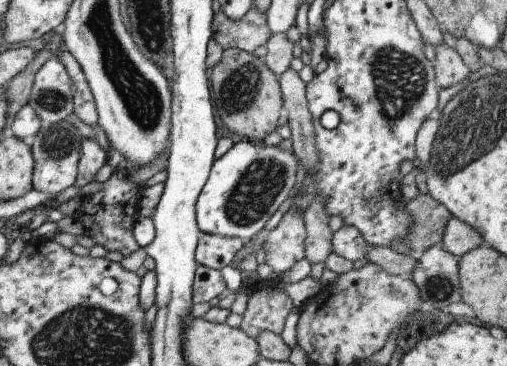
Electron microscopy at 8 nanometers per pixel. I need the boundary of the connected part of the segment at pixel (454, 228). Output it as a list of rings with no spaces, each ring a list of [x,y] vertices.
[[[453,216],[447,219],[447,223],[443,227],[443,235],[441,235],[441,246],[445,251],[459,258],[463,253],[467,253],[481,244],[484,244],[484,241],[469,225]]]

